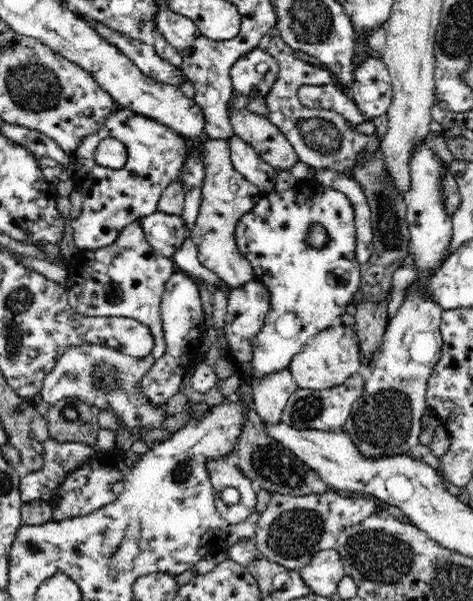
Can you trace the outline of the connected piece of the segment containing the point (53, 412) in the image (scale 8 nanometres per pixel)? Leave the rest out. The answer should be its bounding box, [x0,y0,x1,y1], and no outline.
[45,395,100,445]

